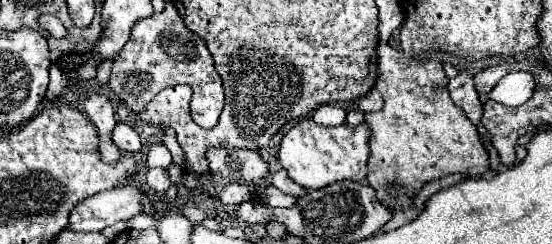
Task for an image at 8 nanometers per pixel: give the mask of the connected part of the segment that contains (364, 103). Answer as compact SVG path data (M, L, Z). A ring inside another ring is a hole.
M375 88L359 99L359 109L363 109L364 112L379 111L382 109L383 104L383 98Z

